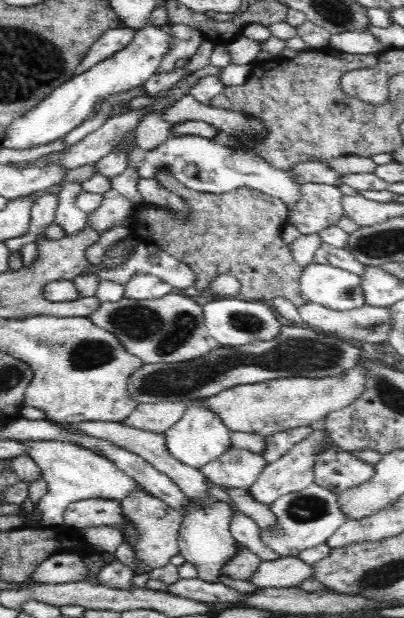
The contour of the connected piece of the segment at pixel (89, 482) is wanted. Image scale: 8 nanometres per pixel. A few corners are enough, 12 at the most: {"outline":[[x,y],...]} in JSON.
{"outline":[[75,443],[29,448],[48,492],[37,503],[45,528],[68,505],[120,502],[141,487],[112,461]]}

